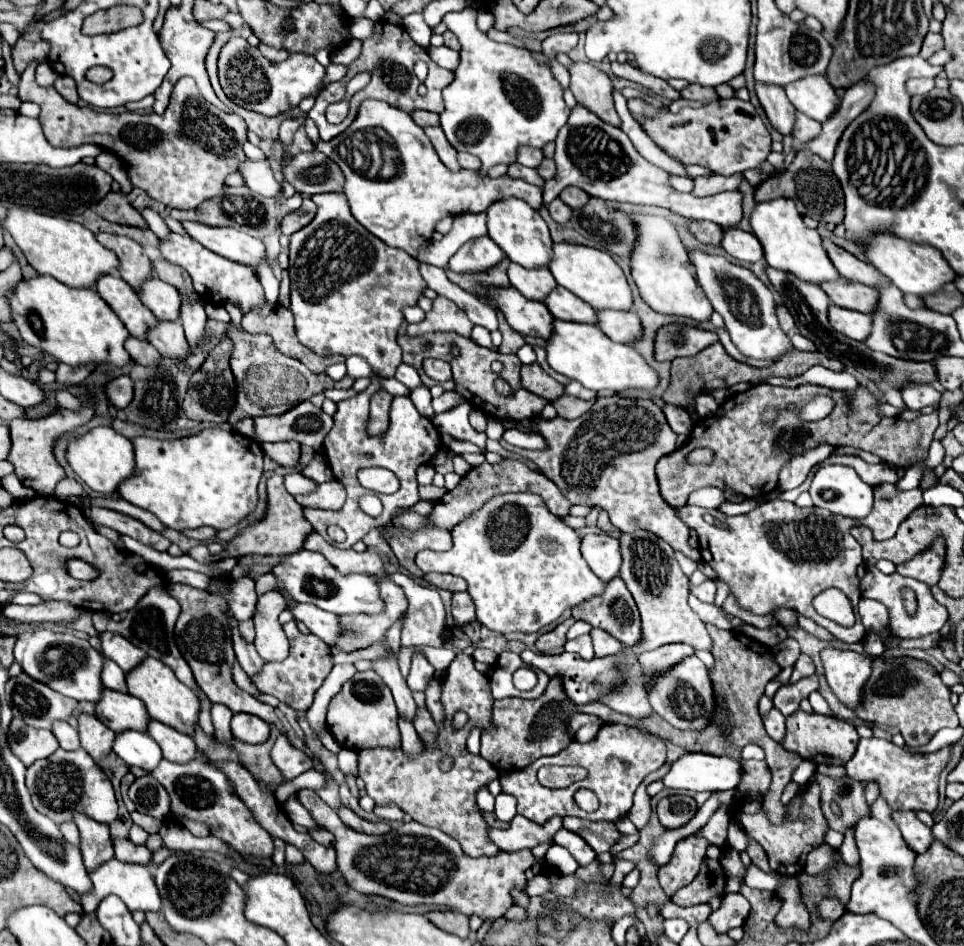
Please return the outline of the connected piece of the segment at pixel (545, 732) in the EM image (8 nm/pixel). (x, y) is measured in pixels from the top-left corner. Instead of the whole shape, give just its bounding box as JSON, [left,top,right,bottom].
[481,677,577,770]

